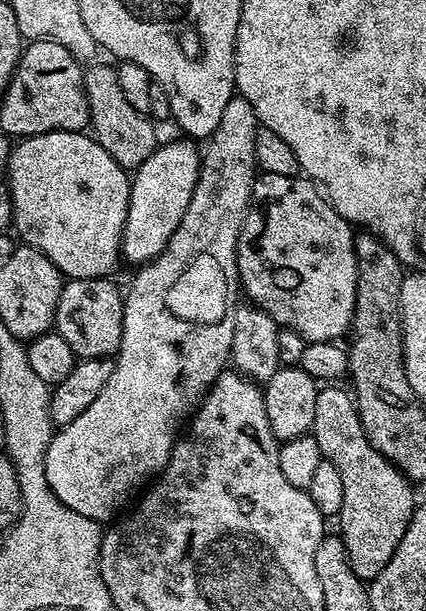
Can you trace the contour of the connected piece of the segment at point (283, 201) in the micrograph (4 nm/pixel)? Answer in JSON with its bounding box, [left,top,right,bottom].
[238,174,358,343]

